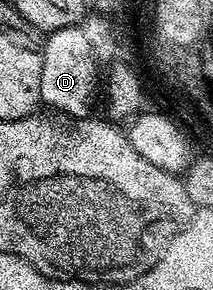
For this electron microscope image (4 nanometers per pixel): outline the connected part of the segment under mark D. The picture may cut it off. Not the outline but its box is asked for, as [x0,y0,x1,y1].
[40,25,96,118]

